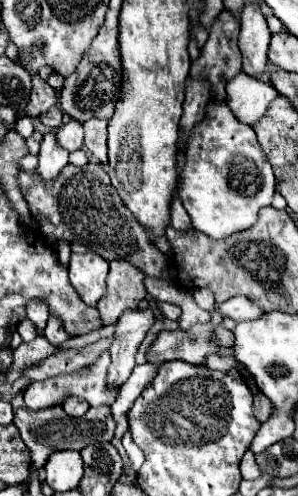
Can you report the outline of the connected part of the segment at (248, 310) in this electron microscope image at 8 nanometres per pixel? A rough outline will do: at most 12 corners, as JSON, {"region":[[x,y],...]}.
{"region":[[244,296],[216,304],[222,318],[236,322],[254,320],[264,314]]}

